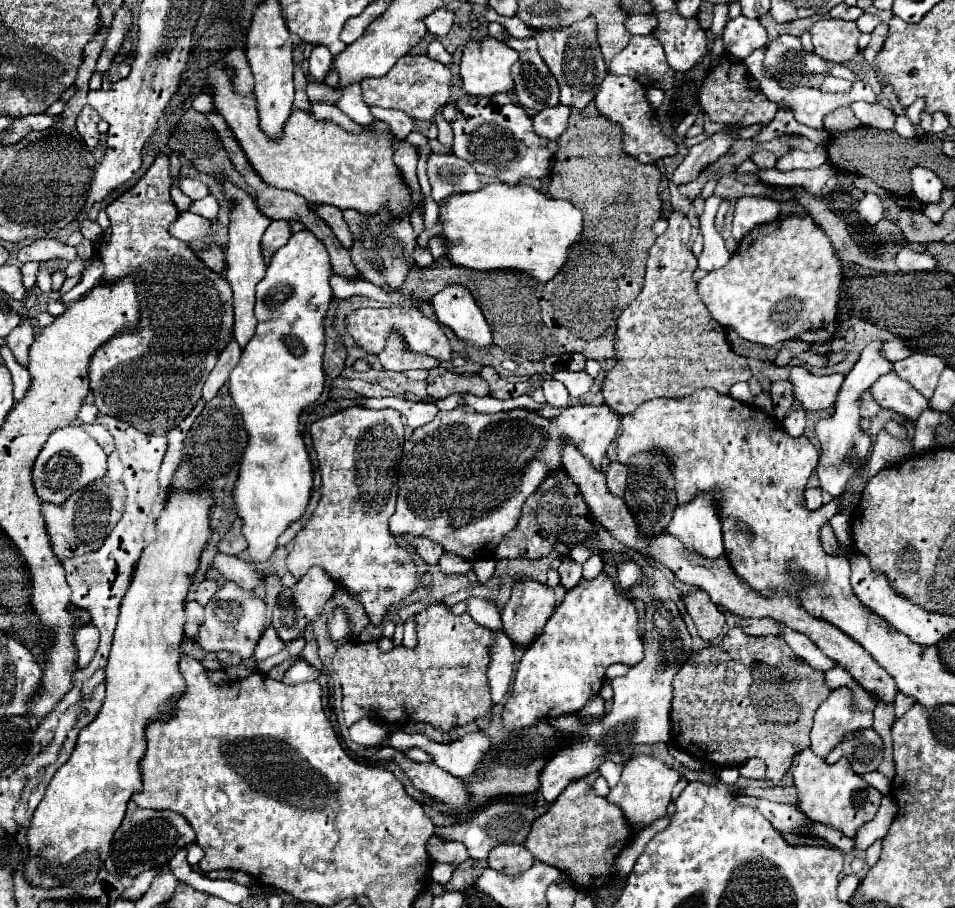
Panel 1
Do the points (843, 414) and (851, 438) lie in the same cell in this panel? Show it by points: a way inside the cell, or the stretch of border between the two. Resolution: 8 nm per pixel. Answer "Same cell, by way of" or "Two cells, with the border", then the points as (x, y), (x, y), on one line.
Same cell, by way of (845, 427)

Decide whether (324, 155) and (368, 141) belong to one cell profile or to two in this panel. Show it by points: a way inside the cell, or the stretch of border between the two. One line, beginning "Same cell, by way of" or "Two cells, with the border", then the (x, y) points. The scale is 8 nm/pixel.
Same cell, by way of (359, 144)

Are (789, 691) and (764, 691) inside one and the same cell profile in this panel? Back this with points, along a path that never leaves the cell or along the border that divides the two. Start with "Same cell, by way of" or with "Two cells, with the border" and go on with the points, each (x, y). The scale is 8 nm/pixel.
Same cell, by way of (777, 693)

